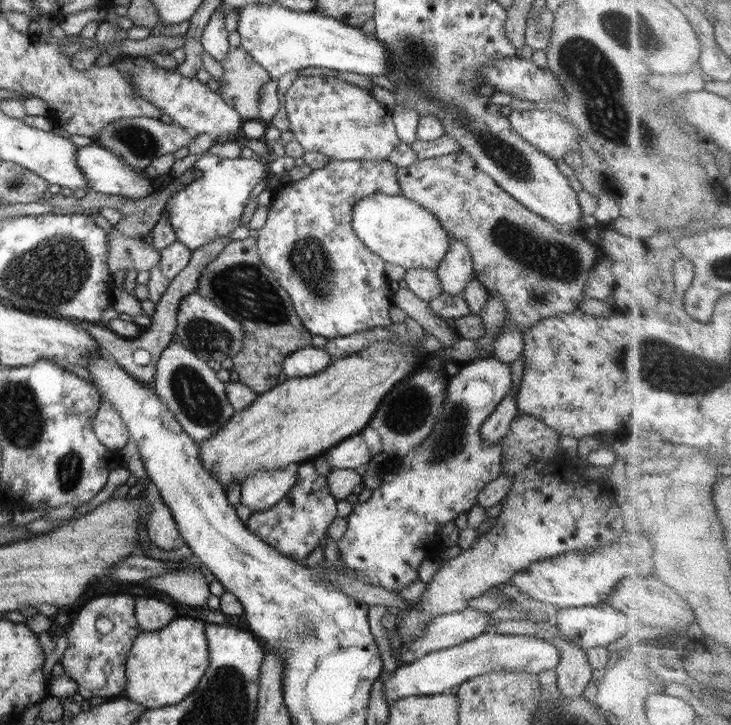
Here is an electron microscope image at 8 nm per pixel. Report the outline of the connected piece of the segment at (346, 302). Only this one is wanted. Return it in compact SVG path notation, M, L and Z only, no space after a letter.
M389 158L369 161L339 161L331 159L331 161L327 162L326 166L312 169L306 178L302 178L302 180L298 180L298 182L292 182L292 184L281 182L276 191L273 192L274 200L272 200L270 209L268 209L267 222L261 230L258 230L258 238L256 238L258 255L260 255L262 263L274 273L279 284L282 285L282 288L290 295L300 322L302 322L302 325L310 334L331 339L352 336L352 334L366 332L366 330L372 330L372 328L384 328L384 326L390 326L393 323L388 310L395 305L393 299L394 292L390 289L389 279L384 273L384 265L387 263L364 246L360 241L360 237L352 230L352 224L350 223L352 223L352 209L354 209L354 205L356 205L358 201L362 201L362 198L370 197L370 195L377 193L388 196L403 196L400 184L398 184L398 178L396 178L398 169L399 166L396 166Z

